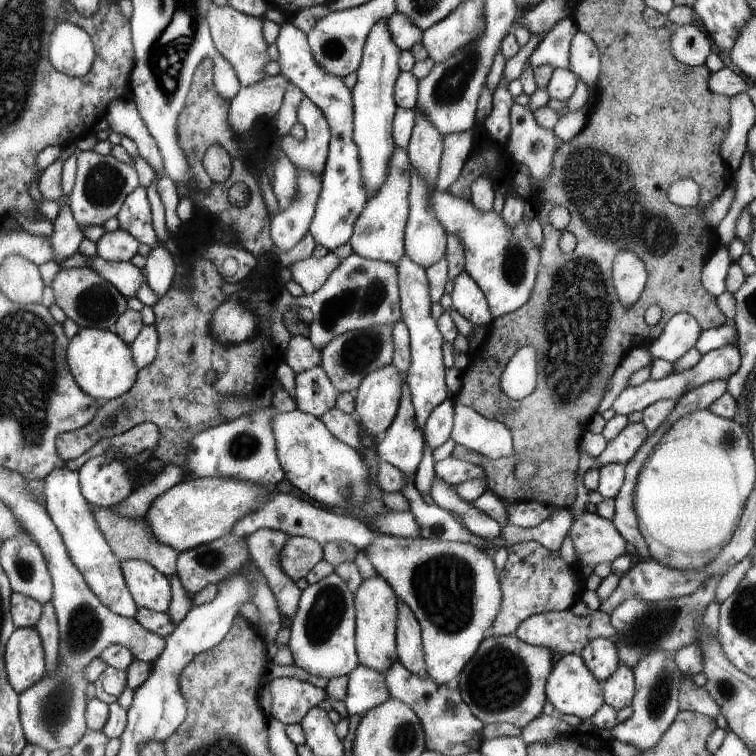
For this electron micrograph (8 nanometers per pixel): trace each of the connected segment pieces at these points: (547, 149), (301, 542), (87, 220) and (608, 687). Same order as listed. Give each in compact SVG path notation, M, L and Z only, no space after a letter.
M515 104L511 106L511 134L509 134L509 156L513 164L523 164L529 168L531 178L545 178L551 172L551 162L553 162L553 152L563 144L561 138L557 138L553 128L543 128L535 116L533 110Z
M291 536L279 550L279 566L293 580L303 580L323 560L323 546L313 538Z
M75 152L77 154L77 178L73 192L67 196L67 206L71 208L71 214L81 230L87 226L103 226L107 220L115 218L127 198L139 184L139 174L133 166L119 162L117 158L101 156L97 152Z
M619 666L605 682L601 682L603 702L611 708L619 710L623 706L631 706L635 696L635 674L627 666Z

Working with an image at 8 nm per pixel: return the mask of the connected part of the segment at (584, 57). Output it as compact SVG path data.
M577 30L571 38L569 54L571 54L569 70L575 72L575 76L581 78L587 86L595 86L599 78L601 54L599 54L599 48L593 44L593 40L587 34Z

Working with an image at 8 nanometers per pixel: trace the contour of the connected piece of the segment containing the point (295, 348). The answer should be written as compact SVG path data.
M303 334L291 336L287 350L283 350L281 356L283 356L283 362L293 370L293 374L311 370L311 368L319 366L319 362L321 362L321 352L315 350L311 340Z

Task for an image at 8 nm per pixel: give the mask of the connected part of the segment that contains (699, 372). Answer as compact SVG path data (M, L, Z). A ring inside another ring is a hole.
M735 340L735 342L729 342L729 344L721 346L721 348L717 348L717 350L711 350L707 354L703 354L701 360L693 368L689 368L689 370L685 370L681 374L669 374L669 376L665 376L661 380L647 378L639 386L627 386L627 388L623 388L617 394L617 398L615 398L615 402L613 402L611 408L615 410L615 414L621 414L621 416L627 416L633 410L641 410L643 412L649 404L655 404L657 400L679 398L683 392L691 392L693 388L699 388L705 382L711 382L711 380L729 380L739 370L739 366L741 366L741 350L739 350L737 340Z

